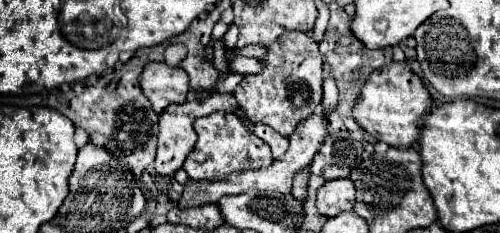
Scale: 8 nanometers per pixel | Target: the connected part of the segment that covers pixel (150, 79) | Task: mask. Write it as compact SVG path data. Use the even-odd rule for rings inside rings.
M149 63L139 79L141 91L145 97L151 101L155 113L165 111L171 103L185 103L187 101L187 91L189 91L189 77L181 67L169 67L167 63Z

